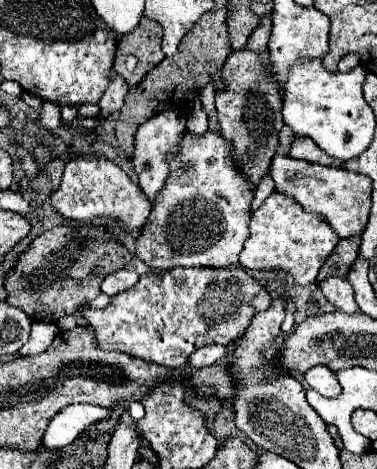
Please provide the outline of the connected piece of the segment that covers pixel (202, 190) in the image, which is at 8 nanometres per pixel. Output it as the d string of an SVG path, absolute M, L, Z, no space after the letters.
M186 130L178 150L168 158L170 174L164 188L156 194L146 226L136 238L136 256L154 270L170 270L174 266L232 266L238 262L248 238L254 184L236 166L234 144L220 130L208 130L202 136Z

